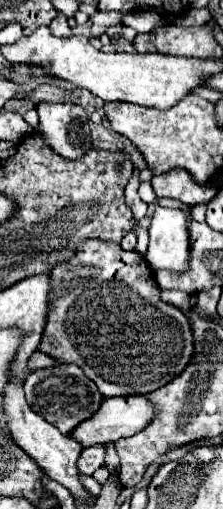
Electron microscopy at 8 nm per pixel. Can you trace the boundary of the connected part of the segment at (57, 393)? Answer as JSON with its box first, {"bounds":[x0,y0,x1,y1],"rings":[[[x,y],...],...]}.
{"bounds":[24,364,104,436],"rings":[[[60,364],[52,368],[34,370],[24,382],[24,392],[30,408],[34,408],[34,412],[38,412],[46,422],[54,424],[64,436],[70,434],[84,420],[94,416],[104,400],[96,384],[76,364]]]}

